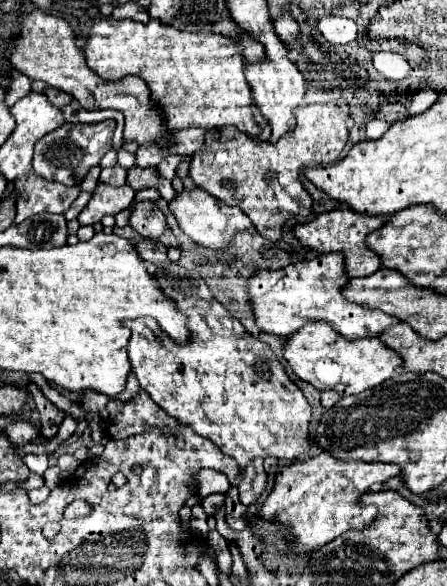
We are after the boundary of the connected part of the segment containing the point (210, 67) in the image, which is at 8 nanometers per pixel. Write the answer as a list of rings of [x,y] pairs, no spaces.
[[[105,18],[99,20],[91,32],[89,42],[83,48],[87,64],[91,70],[95,70],[105,80],[119,80],[127,74],[135,74],[147,82],[151,88],[153,98],[163,108],[163,114],[167,118],[167,126],[173,130],[201,126],[201,128],[219,128],[219,126],[235,126],[237,130],[257,136],[261,134],[261,126],[255,122],[253,110],[251,110],[251,88],[245,80],[245,62],[255,64],[259,58],[265,58],[263,46],[249,38],[231,38],[223,34],[213,32],[181,32],[169,24],[163,24],[157,18],[151,18],[149,24],[139,24],[135,20],[115,20]]]

